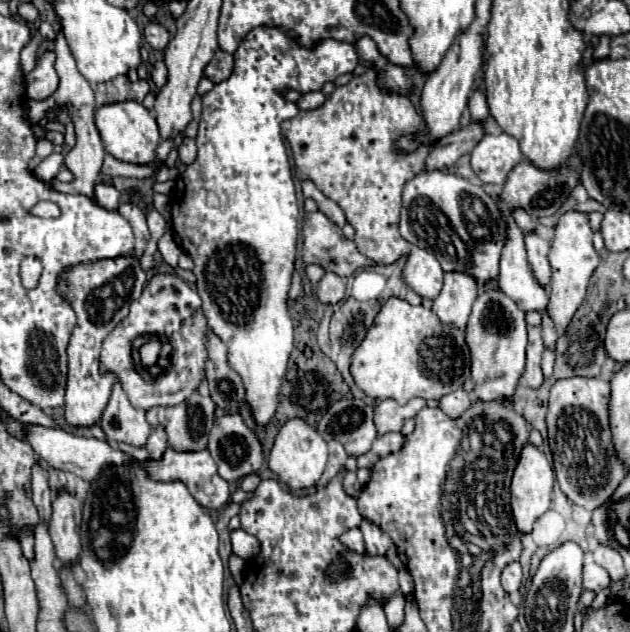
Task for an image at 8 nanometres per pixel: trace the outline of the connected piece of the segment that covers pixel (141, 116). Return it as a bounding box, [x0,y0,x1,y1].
[95,100,159,164]

